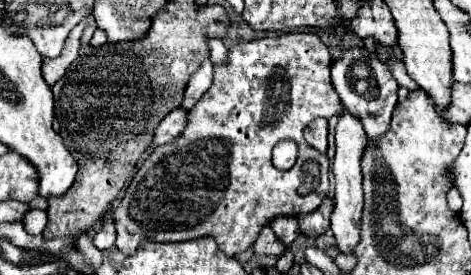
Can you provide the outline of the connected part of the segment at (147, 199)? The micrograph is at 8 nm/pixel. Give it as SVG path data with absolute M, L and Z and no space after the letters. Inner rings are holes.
M282 34L230 46L226 64L214 66L212 86L188 112L186 128L174 140L174 152L168 152L168 146L154 148L134 174L122 202L112 212L118 232L116 248L130 256L144 240L184 242L210 236L226 256L236 256L248 250L256 242L260 230L276 216L314 212L328 196L330 162L328 156L306 146L302 130L318 116L332 118L344 112L342 102L330 84L330 64L330 52L316 34ZM280 140L294 140L300 148L298 160L290 170L278 170L272 164L272 148ZM310 160L320 166L318 186L314 186L314 176L302 170Z

